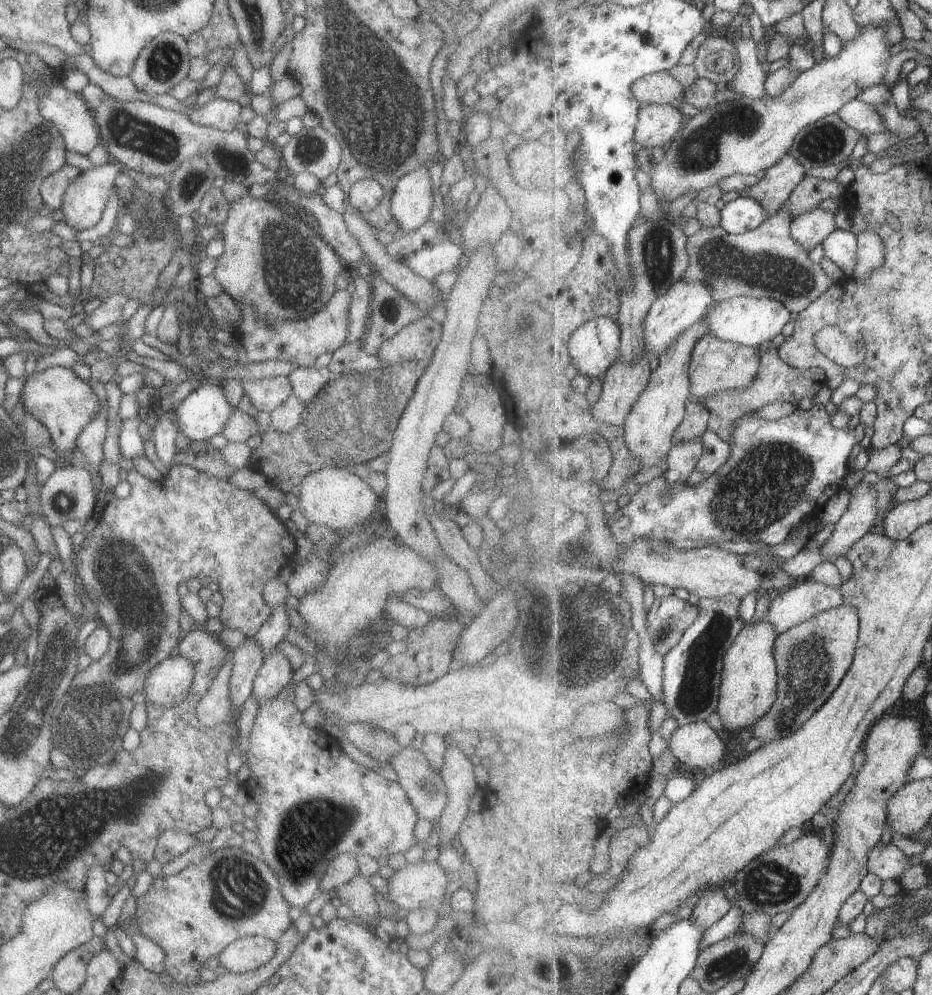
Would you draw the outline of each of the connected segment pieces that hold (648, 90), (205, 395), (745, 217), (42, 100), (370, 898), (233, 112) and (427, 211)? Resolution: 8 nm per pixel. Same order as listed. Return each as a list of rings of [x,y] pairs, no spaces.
[[[669,71],[641,77],[635,82],[632,89],[642,106],[648,104],[671,105],[676,109],[681,106],[687,92],[687,88],[677,78],[671,76]]]
[[[205,381],[173,405],[178,432],[189,441],[206,441],[220,433],[235,409],[223,396],[220,383]]]
[[[739,196],[721,209],[721,226],[727,232],[742,235],[759,228],[771,215],[761,201]]]
[[[61,84],[44,88],[44,92],[38,98],[38,111],[45,120],[48,120],[59,131],[66,150],[86,155],[87,152],[101,143],[92,111],[80,93],[67,90]]]
[[[361,873],[340,884],[335,890],[340,904],[349,907],[361,924],[368,925],[371,931],[376,926],[371,924],[372,918],[378,913],[374,895],[375,889]]]
[[[213,98],[204,103],[201,107],[195,108],[188,119],[204,127],[213,127],[220,131],[230,131],[240,122],[238,119],[241,106],[237,101]]]
[[[424,164],[401,175],[388,202],[389,212],[400,232],[415,230],[433,217],[435,205],[432,200],[431,183]]]

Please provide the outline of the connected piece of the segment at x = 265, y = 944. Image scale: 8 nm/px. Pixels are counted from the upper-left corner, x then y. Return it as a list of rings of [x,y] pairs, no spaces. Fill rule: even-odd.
[[[246,936],[230,942],[219,954],[217,962],[230,973],[244,973],[265,964],[275,952],[276,943],[260,936]]]

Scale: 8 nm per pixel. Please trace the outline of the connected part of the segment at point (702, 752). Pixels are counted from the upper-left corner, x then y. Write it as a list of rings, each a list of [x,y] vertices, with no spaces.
[[[708,721],[678,727],[669,740],[671,752],[679,762],[693,768],[712,768],[724,764],[727,744]]]

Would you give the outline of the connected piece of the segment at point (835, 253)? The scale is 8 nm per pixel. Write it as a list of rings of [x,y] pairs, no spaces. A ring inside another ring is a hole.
[[[837,229],[822,242],[824,256],[835,263],[847,279],[854,278],[858,267],[858,236],[850,231]]]

